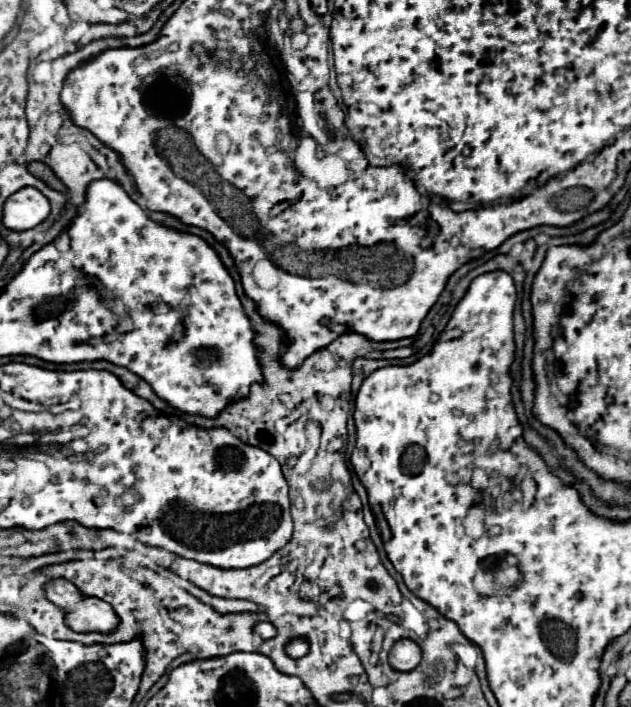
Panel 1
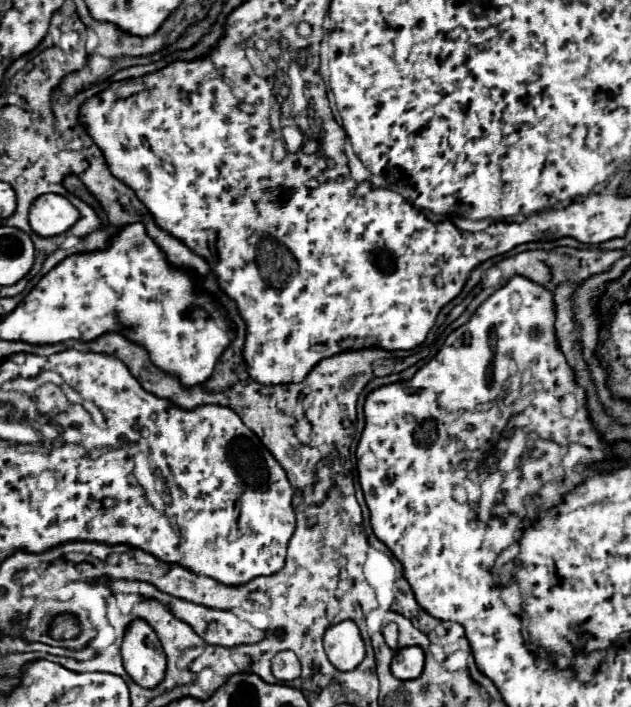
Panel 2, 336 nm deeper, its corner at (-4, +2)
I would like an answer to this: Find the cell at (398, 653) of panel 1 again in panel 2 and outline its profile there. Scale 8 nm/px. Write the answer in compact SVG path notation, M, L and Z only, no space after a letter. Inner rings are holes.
M418 646L400 648L392 660L392 674L398 680L414 680L424 670L424 652Z

